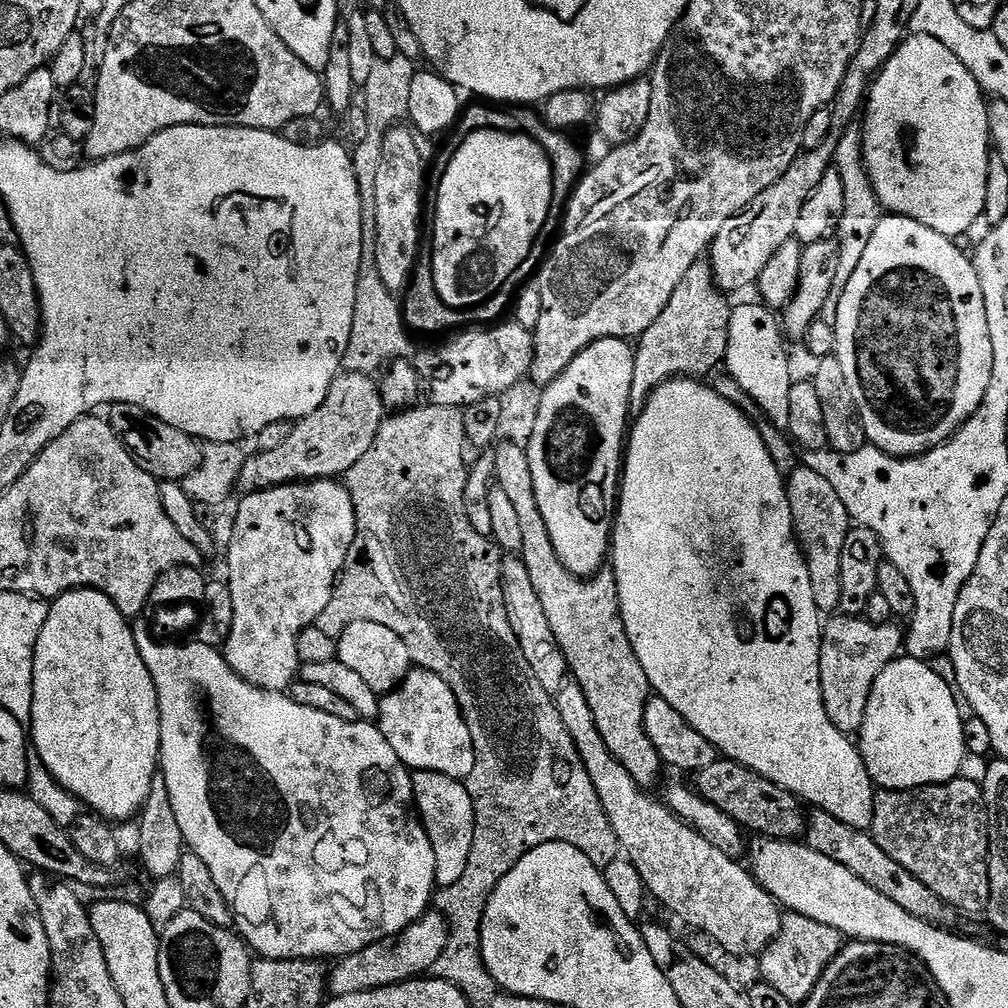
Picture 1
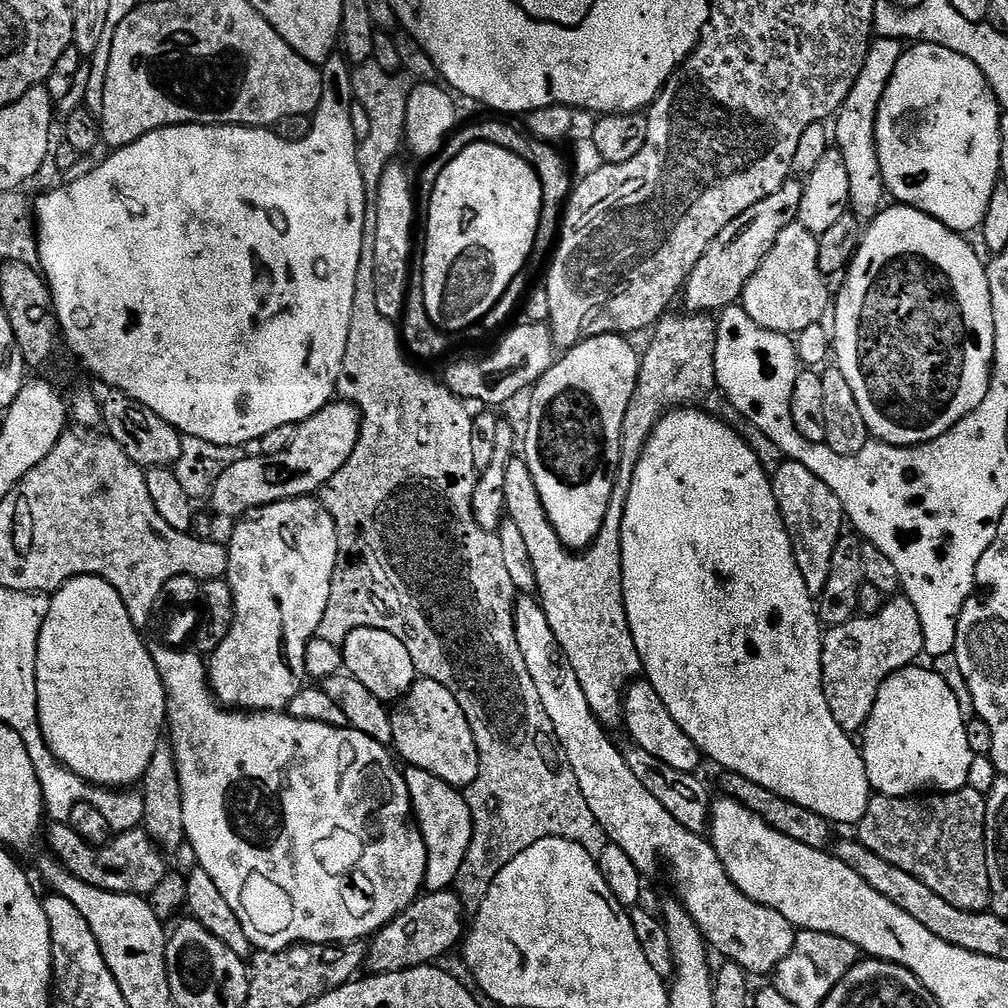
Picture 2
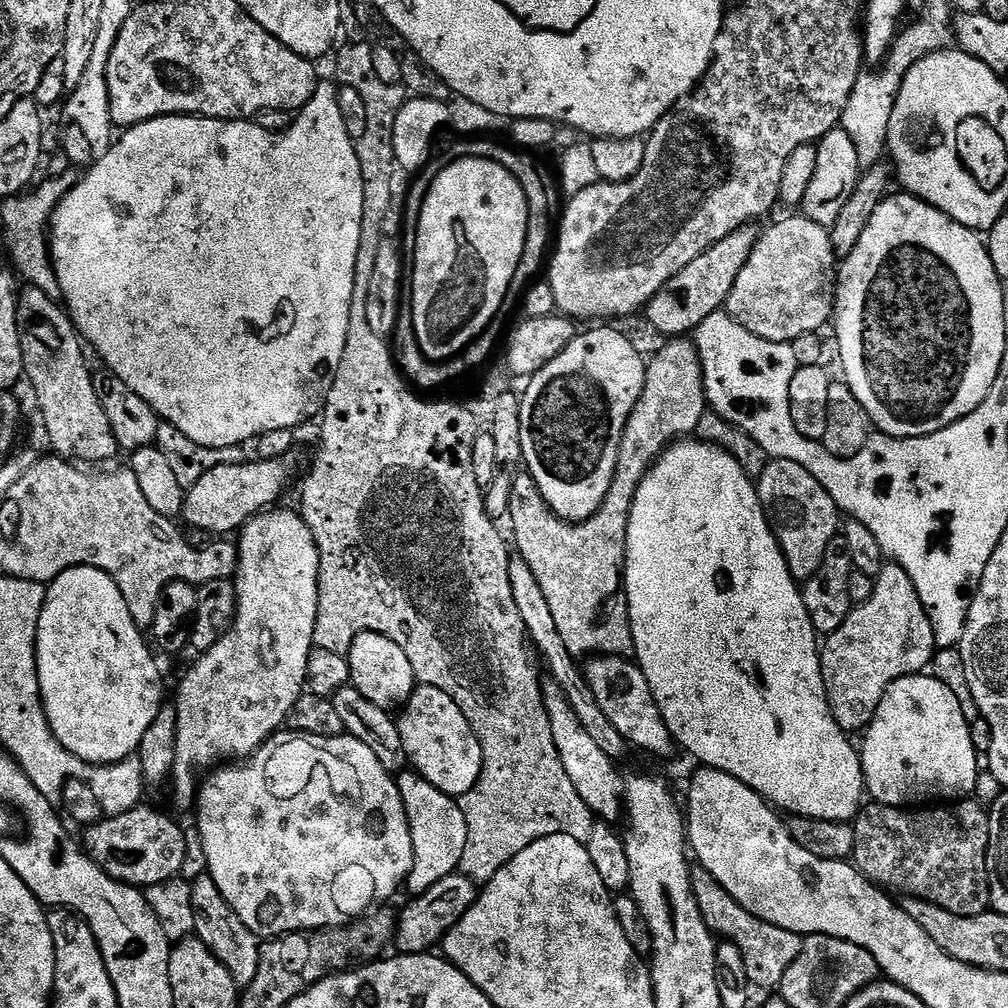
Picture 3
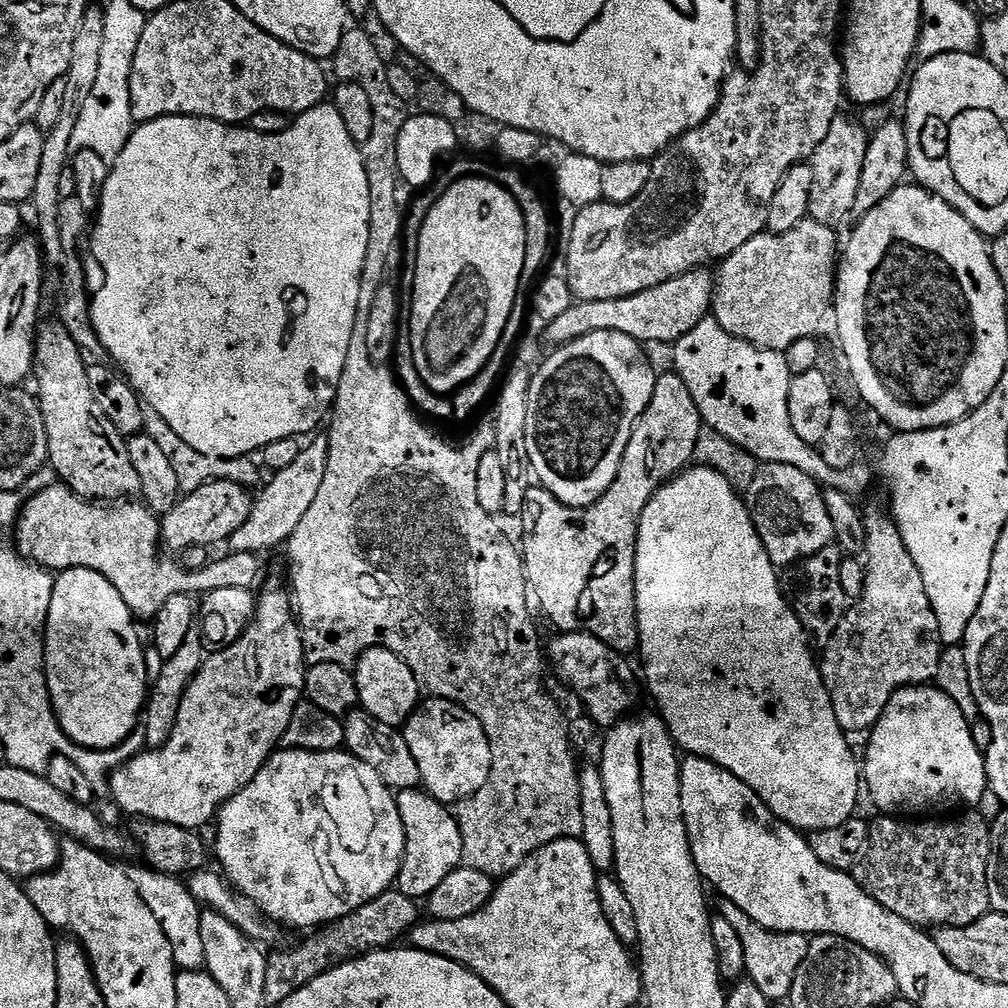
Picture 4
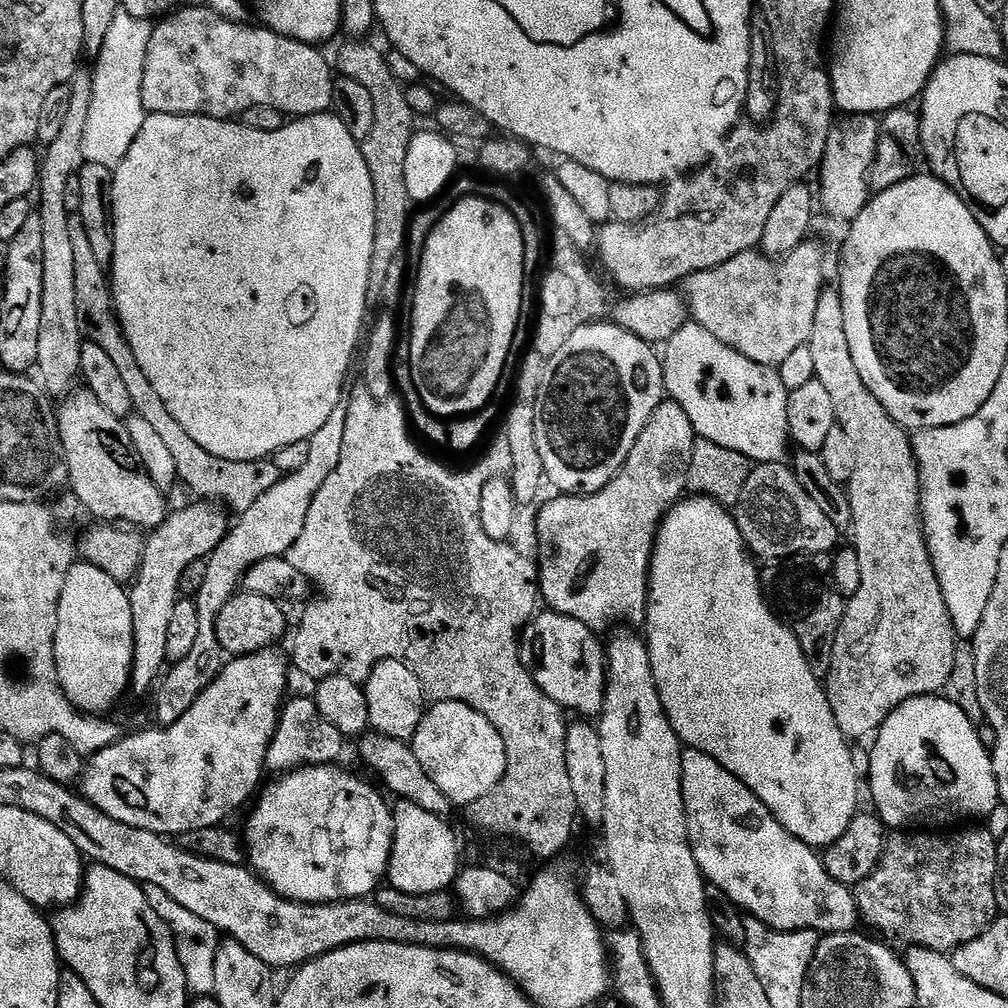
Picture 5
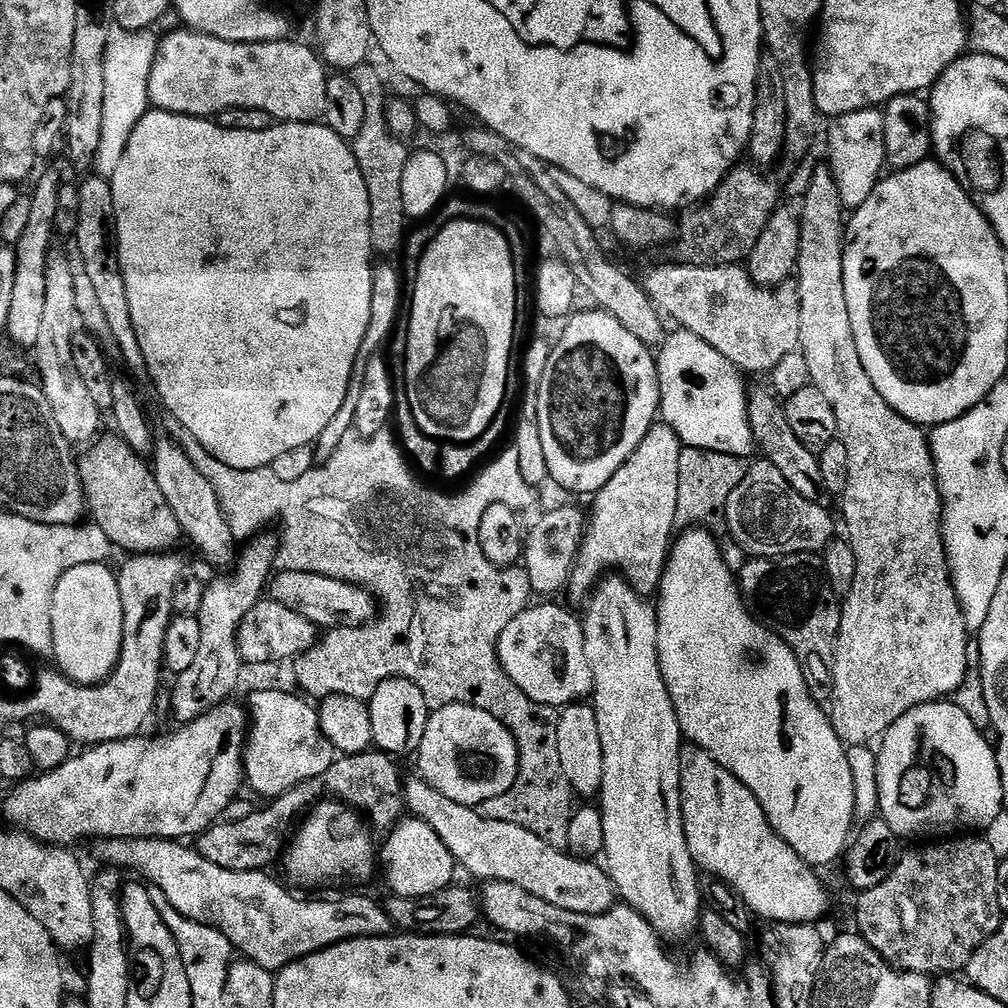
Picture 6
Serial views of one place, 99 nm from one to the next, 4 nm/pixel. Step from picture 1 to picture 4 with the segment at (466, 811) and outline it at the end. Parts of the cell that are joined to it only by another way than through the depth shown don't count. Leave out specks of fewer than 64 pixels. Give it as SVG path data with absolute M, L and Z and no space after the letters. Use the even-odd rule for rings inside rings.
M407 788L395 793L398 814L402 814L402 826L406 834L404 861L395 887L411 900L423 901L455 868L462 864L462 834L453 809L438 802L426 790Z

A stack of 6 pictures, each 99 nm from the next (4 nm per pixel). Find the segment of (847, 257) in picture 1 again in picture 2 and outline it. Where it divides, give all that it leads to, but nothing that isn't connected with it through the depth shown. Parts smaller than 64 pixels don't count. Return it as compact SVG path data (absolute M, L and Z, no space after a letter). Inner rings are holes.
M877 39L868 49L868 57L862 66L862 74L858 74L846 102L840 107L834 120L836 125L834 144L844 155L846 172L850 174L850 194L852 195L850 204L855 215L864 222L875 220L882 211L882 205L885 203L883 200L886 200L886 189L876 149L876 115L880 109L886 86L904 51L906 48L901 41Z

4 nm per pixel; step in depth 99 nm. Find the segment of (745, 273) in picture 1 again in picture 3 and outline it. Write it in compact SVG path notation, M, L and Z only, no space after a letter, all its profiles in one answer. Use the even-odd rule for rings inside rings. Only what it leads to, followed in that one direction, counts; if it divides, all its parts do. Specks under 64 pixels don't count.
M756 226L739 228L734 234L722 238L722 242L710 246L710 250L698 254L698 258L694 258L694 262L690 262L690 266L686 266L686 270L682 270L677 274L676 277L648 303L646 317L648 316L649 322L652 323L653 330L661 332L664 338L684 338L689 334L695 333L697 326L702 322L706 322L706 318L710 318L710 314L721 311L728 303L730 290L734 290L734 282L738 282L738 274L742 274L742 266L746 266L746 262L754 250L754 246L760 240L760 233L761 229Z

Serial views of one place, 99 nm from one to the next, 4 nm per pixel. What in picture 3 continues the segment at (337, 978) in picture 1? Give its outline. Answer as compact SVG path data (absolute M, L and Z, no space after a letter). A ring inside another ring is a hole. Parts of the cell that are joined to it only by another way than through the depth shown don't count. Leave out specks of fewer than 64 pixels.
M453 874L442 878L438 886L430 886L426 894L409 899L409 904L405 906L404 913L399 913L396 921L395 947L401 953L413 956L419 952L431 953L432 948L443 941L444 935L474 906L478 895L478 885L476 881L459 874Z

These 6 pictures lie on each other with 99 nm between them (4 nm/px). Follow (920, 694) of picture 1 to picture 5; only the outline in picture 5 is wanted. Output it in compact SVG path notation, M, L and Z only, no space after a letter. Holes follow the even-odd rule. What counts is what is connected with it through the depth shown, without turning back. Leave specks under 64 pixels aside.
M940 694L915 696L892 711L871 741L870 770L866 777L876 803L874 812L880 821L892 830L944 830L959 825L956 824L959 820L976 822L979 816L991 817L993 810L1001 807L1000 791L991 751L982 746L976 730L974 721Z

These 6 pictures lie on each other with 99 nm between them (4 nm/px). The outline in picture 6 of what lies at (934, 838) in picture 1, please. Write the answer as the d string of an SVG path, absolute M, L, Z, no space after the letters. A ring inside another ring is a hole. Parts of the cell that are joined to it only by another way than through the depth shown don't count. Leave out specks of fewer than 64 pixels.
M964 834L959 838L944 838L939 842L928 842L925 848L912 848L901 855L900 860L894 866L894 870L888 874L888 877L878 886L870 890L859 893L860 901L856 904L856 924L859 935L863 936L864 941L876 951L891 968L899 968L901 972L923 972L933 974L956 974L956 971L967 969L968 962L972 955L986 943L1002 923L1002 913L1000 903L998 902L998 874L1000 873L1001 857L997 849L993 848L987 839L979 840L979 835Z

